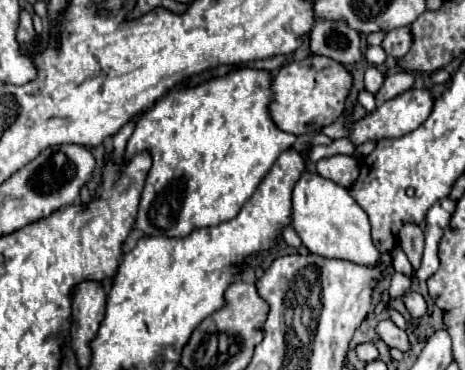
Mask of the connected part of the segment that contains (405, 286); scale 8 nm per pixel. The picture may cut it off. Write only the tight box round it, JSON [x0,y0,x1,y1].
[388,274,410,300]

